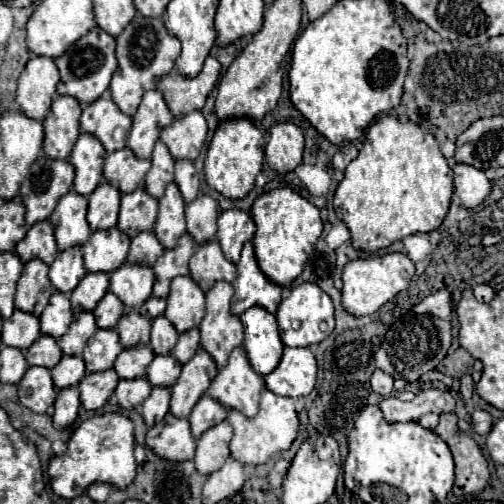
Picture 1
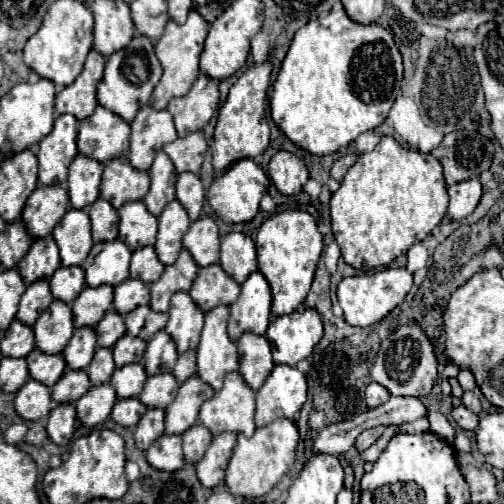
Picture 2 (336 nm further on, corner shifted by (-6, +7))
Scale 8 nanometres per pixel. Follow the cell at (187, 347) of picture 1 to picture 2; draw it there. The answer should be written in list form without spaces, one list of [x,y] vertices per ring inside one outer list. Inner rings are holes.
[[[184,351],[180,357],[178,357],[178,363],[174,367],[174,377],[184,383],[192,373],[196,373],[196,351]]]

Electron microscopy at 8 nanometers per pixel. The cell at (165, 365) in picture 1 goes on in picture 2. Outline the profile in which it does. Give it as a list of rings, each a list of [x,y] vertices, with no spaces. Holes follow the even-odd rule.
[[[156,373],[156,375],[148,377],[148,381],[140,393],[140,401],[144,401],[144,405],[148,405],[148,407],[166,409],[174,401],[178,387],[180,385],[172,373]]]

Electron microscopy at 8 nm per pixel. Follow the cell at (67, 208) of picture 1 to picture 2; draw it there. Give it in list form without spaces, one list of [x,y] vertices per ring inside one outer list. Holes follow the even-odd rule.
[[[74,207],[66,211],[66,215],[54,227],[52,235],[56,237],[62,265],[82,265],[84,257],[94,245],[88,213]]]

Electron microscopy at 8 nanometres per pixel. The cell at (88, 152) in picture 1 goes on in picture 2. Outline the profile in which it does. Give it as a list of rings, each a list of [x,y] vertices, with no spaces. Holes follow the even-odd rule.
[[[78,153],[68,171],[68,195],[74,209],[84,209],[100,195],[100,175],[104,165],[92,157]]]

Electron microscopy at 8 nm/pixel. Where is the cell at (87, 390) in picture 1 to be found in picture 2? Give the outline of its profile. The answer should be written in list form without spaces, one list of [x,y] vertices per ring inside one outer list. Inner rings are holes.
[[[110,383],[92,385],[88,393],[76,401],[76,415],[84,425],[96,427],[108,419],[114,403],[116,391]]]

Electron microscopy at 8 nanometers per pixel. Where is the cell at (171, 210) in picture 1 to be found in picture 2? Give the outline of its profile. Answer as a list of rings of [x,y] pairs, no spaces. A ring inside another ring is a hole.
[[[176,199],[170,201],[158,215],[158,237],[154,249],[164,265],[172,265],[172,261],[176,261],[188,225],[190,225],[188,211]]]

